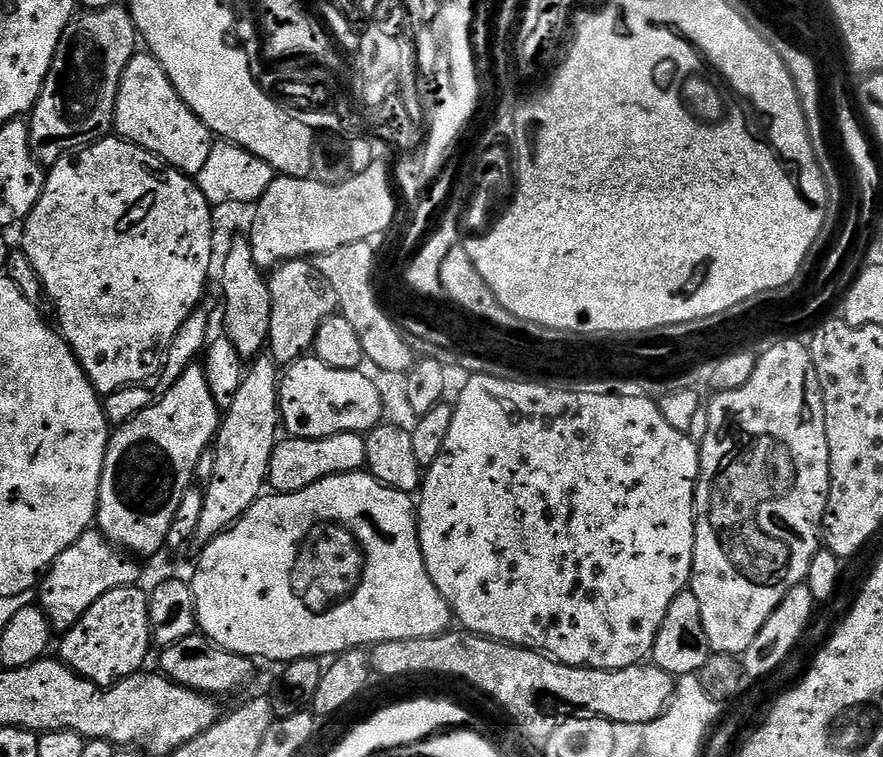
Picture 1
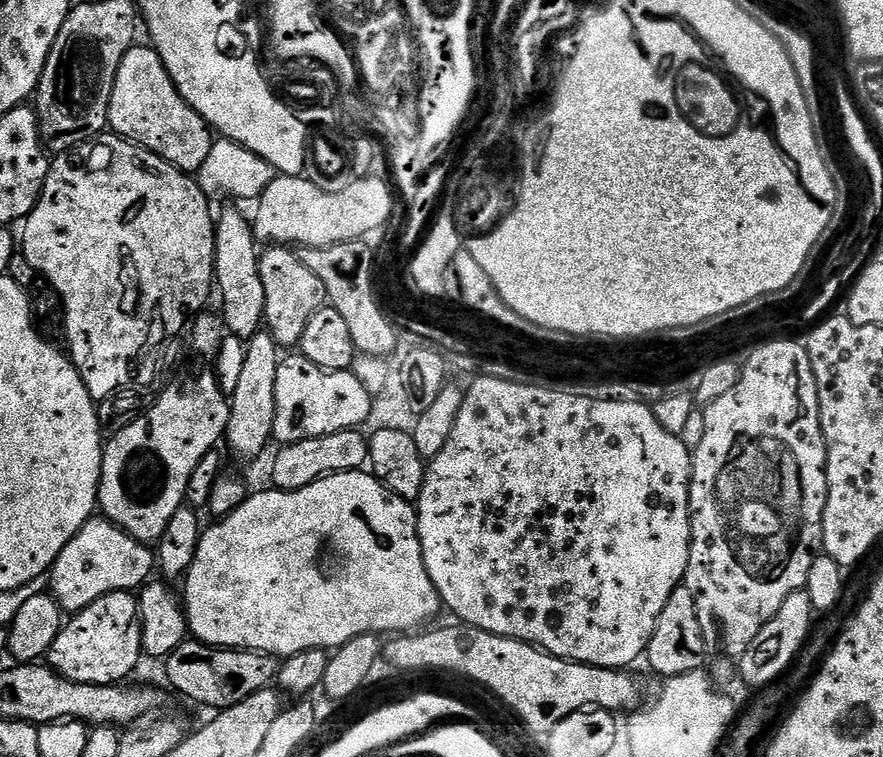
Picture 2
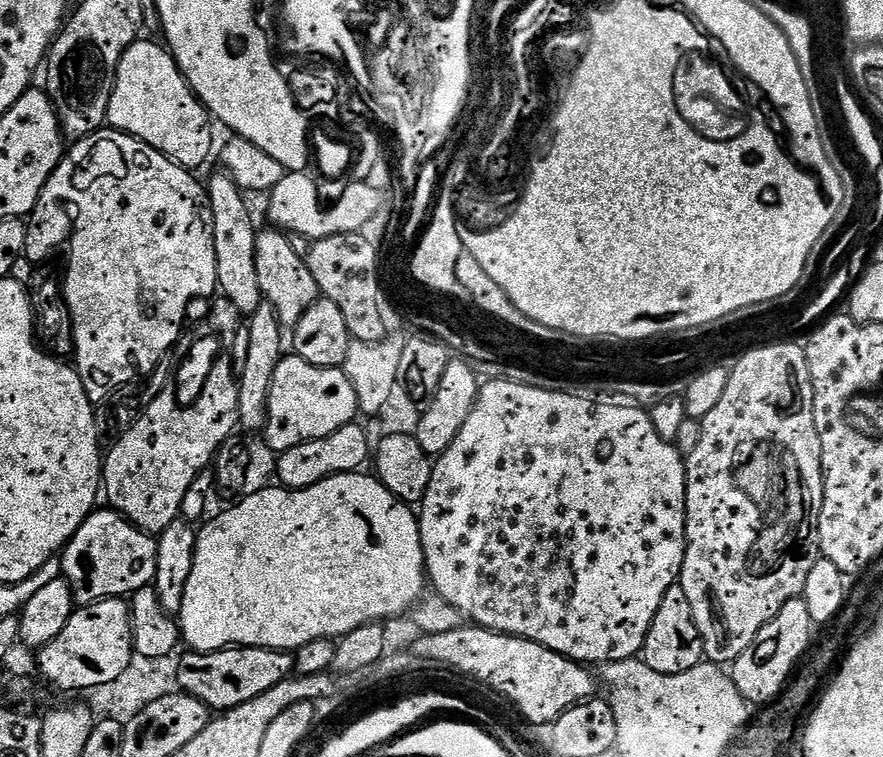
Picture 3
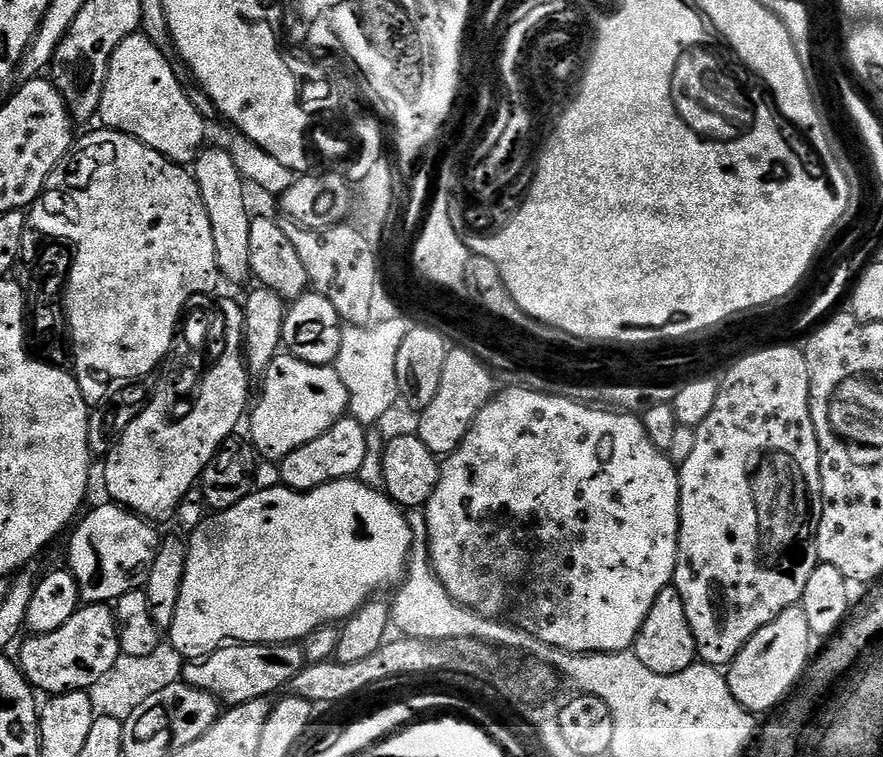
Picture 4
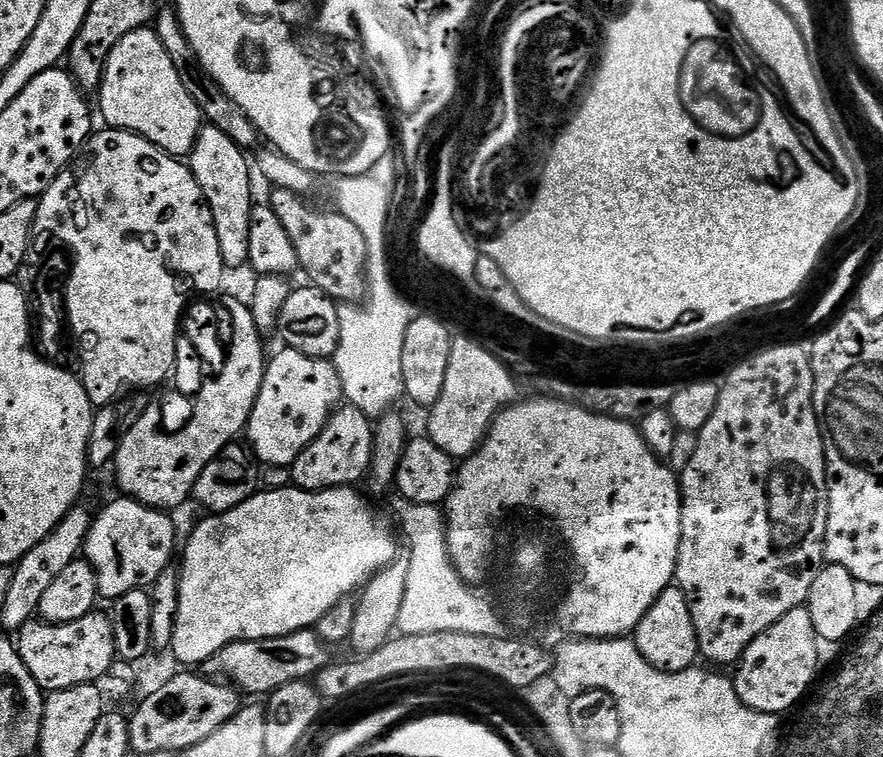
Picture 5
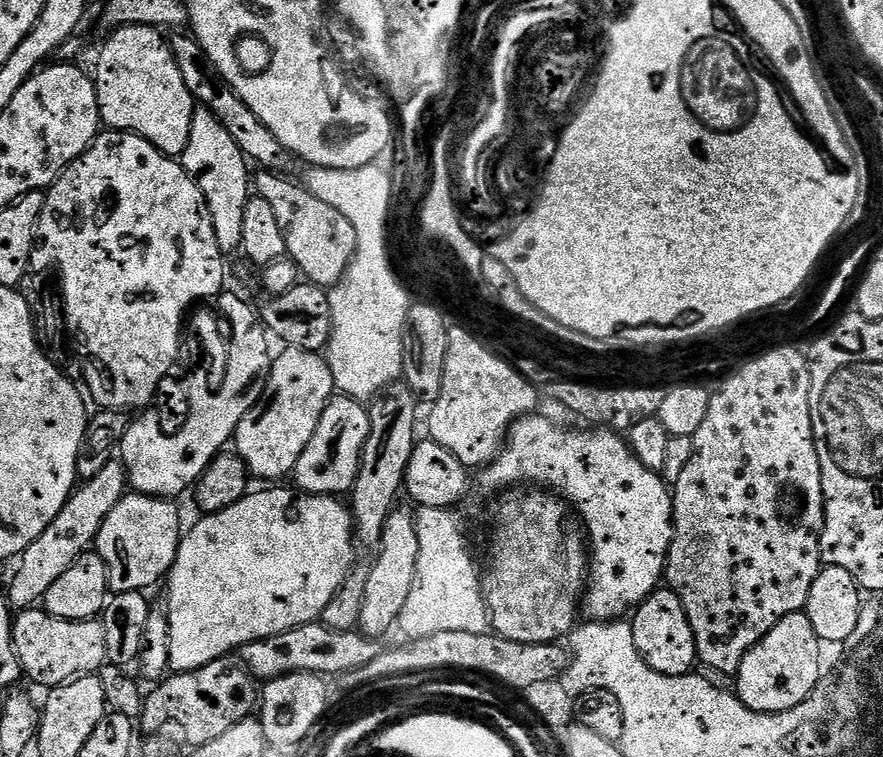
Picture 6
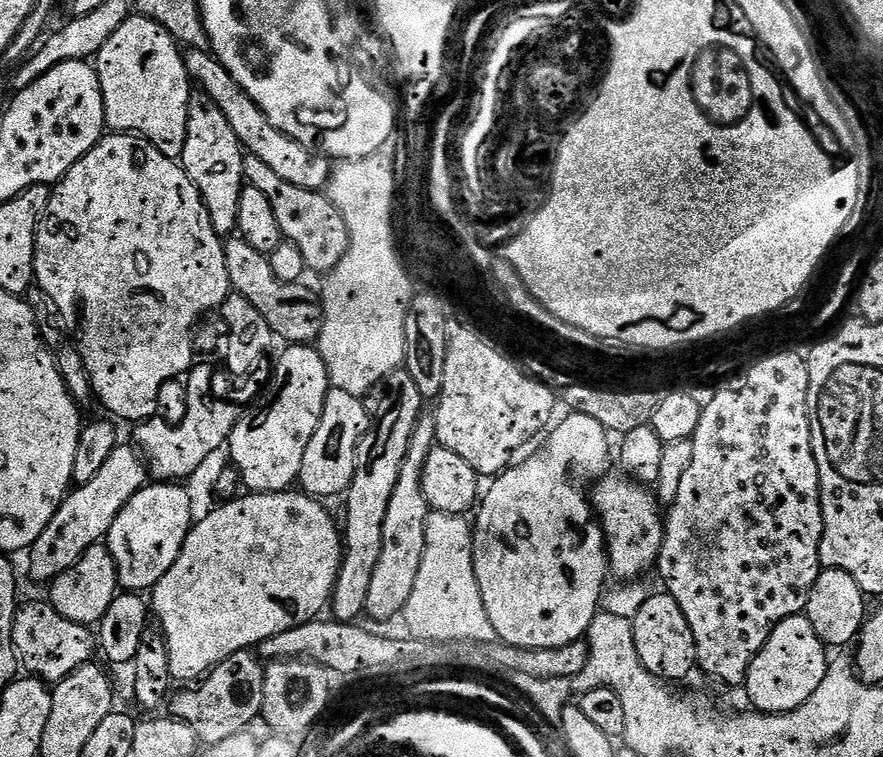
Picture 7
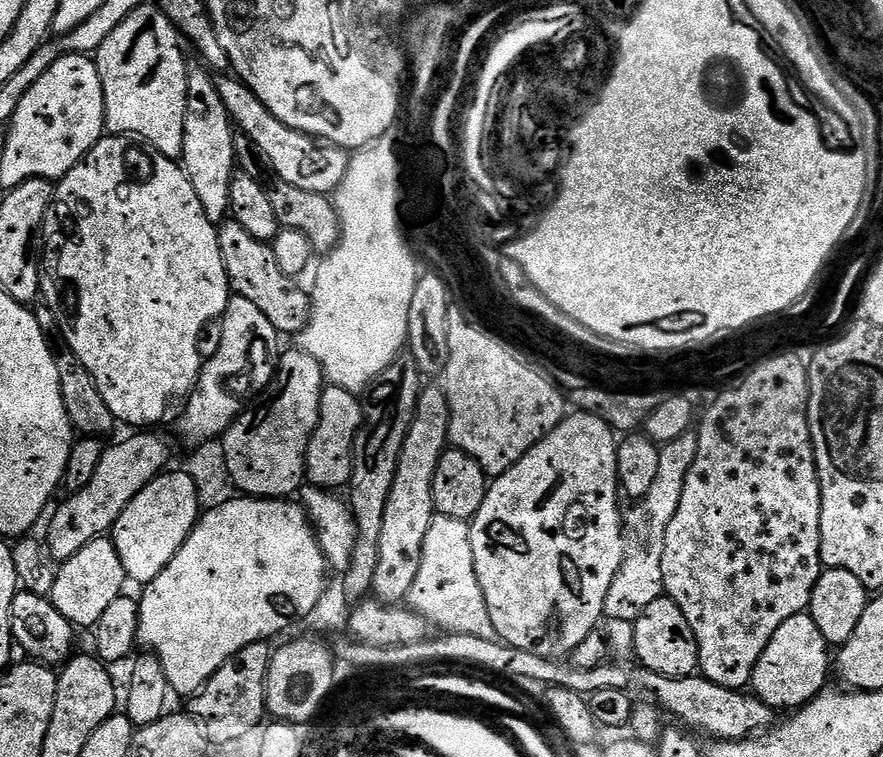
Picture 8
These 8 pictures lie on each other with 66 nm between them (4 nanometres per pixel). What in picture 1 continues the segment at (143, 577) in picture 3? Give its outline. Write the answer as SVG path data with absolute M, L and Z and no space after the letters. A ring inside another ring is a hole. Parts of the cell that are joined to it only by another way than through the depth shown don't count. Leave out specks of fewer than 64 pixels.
M98 530L83 532L58 558L51 568L44 573L38 585L38 607L48 616L49 622L57 633L63 634L75 626L106 594L115 588L126 588L137 583L140 568L137 557L129 554L125 549L111 544Z

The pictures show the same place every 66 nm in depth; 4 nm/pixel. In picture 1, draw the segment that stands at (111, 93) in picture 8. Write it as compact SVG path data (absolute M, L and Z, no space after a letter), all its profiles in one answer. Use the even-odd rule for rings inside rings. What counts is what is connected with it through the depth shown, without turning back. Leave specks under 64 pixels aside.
M137 51L122 74L116 99L114 132L121 140L129 140L142 150L154 154L167 167L176 168L184 176L195 177L210 159L214 134L186 106L174 90L166 70L147 51Z

